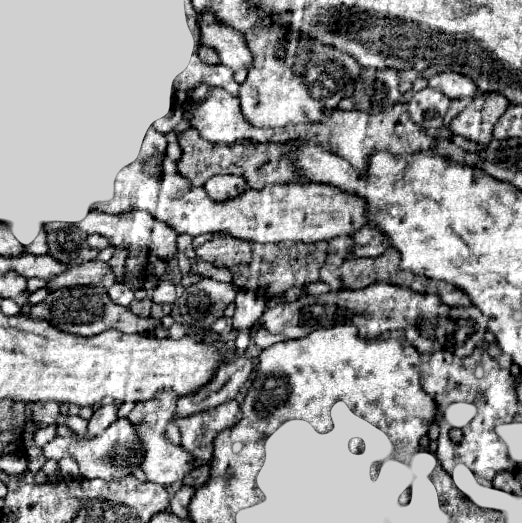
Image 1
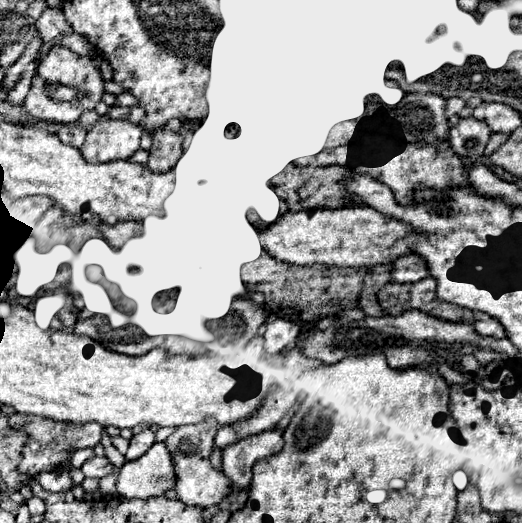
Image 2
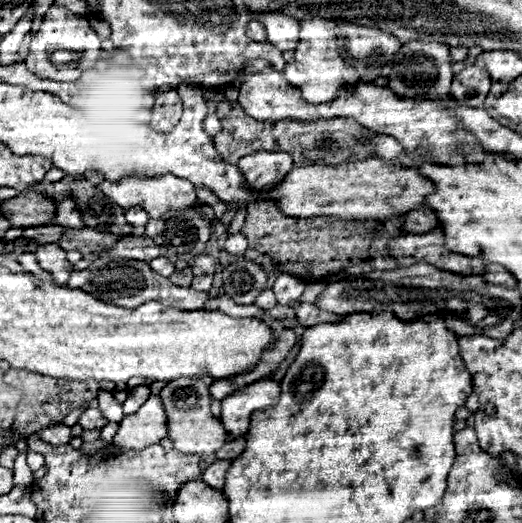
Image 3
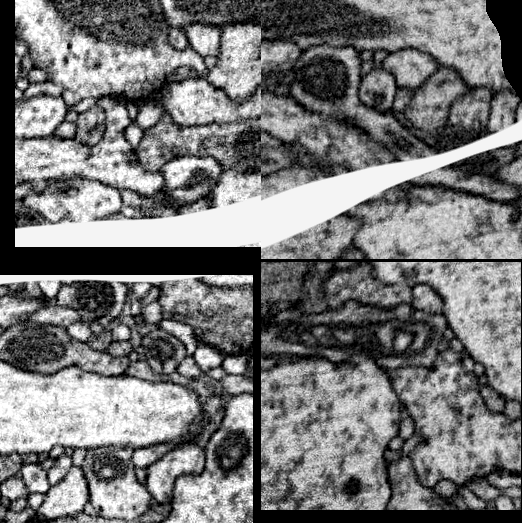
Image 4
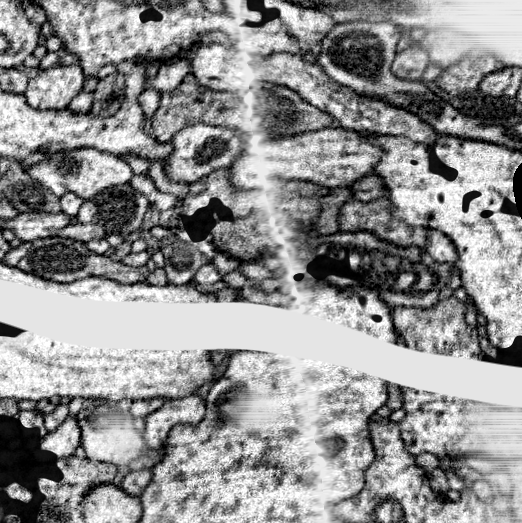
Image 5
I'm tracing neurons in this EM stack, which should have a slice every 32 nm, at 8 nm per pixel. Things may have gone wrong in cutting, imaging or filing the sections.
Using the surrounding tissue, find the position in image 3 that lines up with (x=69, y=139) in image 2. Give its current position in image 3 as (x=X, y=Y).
(x=71, y=100)

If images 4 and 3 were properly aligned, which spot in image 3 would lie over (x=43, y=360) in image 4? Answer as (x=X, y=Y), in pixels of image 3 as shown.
(x=126, y=294)

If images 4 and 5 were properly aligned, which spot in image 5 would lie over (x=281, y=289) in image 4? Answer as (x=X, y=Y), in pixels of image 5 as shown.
(x=287, y=209)

